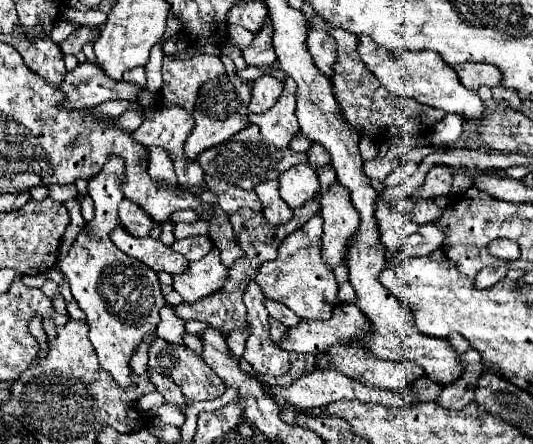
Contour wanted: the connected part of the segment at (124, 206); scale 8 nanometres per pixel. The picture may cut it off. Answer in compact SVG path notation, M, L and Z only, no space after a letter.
M124 200L120 204L120 224L124 226L124 230L128 230L134 236L148 236L152 224L152 218L148 218L148 214L140 212L136 204Z

